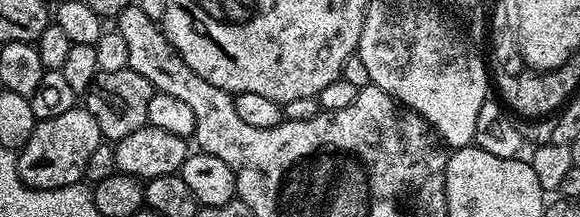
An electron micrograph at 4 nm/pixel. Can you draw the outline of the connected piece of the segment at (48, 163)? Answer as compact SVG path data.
M77 105L70 109L70 113L61 113L58 117L41 119L37 122L30 141L26 141L24 148L18 152L16 167L20 171L20 180L26 187L37 187L40 191L52 191L56 187L71 187L84 179L86 161L90 161L94 149L102 142L98 129L98 121L83 106Z

